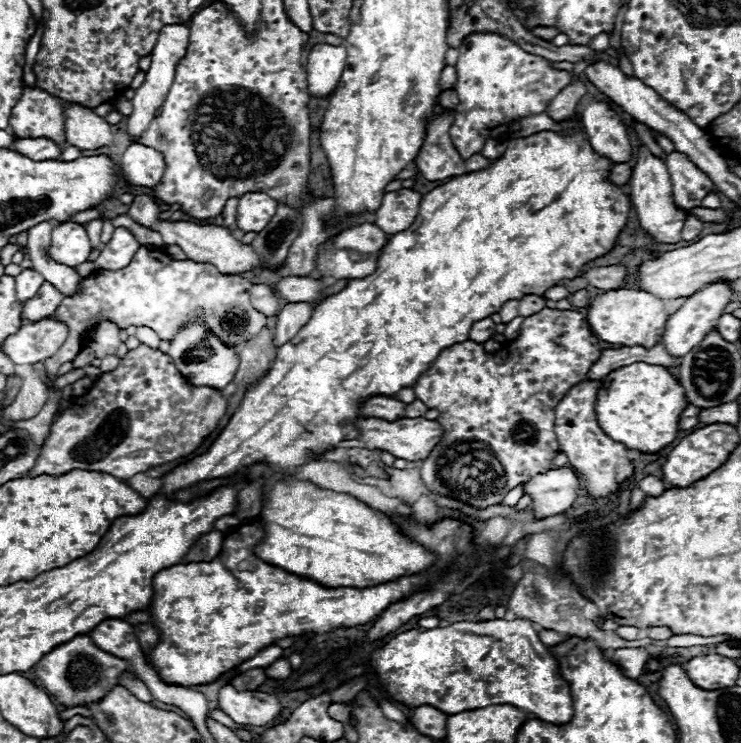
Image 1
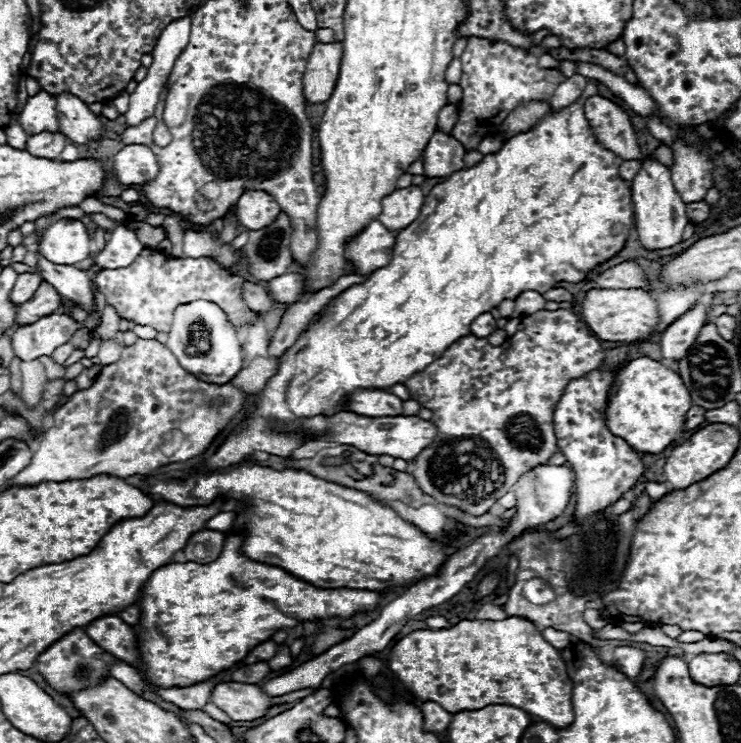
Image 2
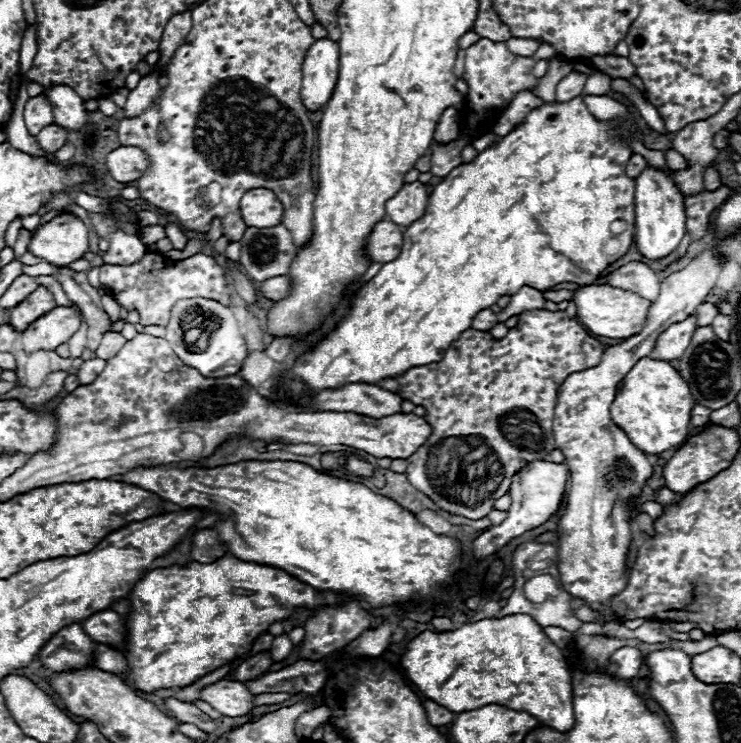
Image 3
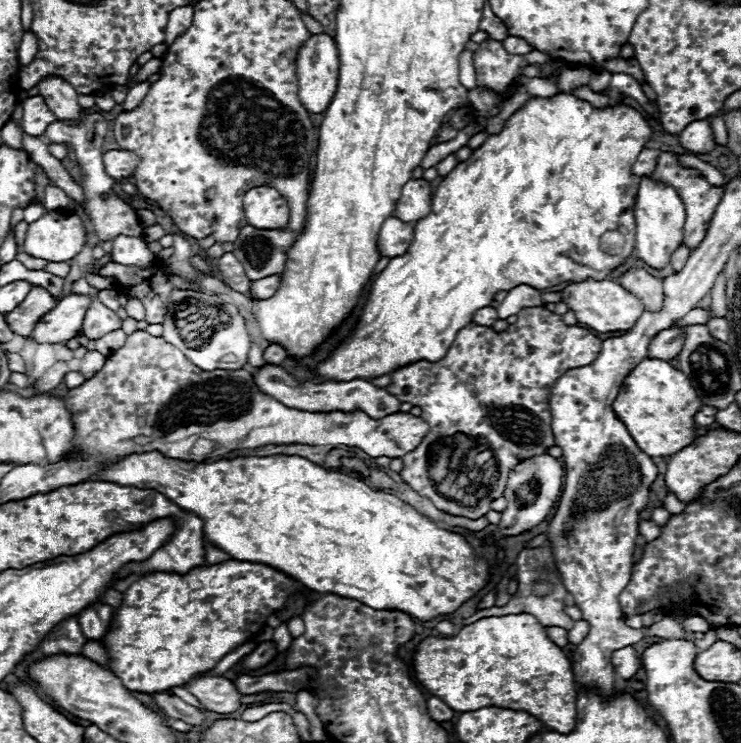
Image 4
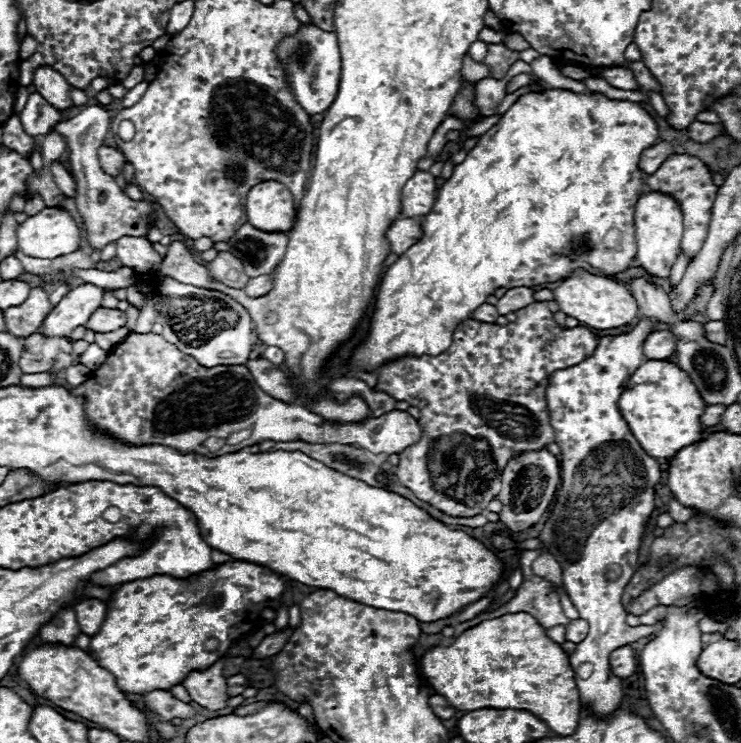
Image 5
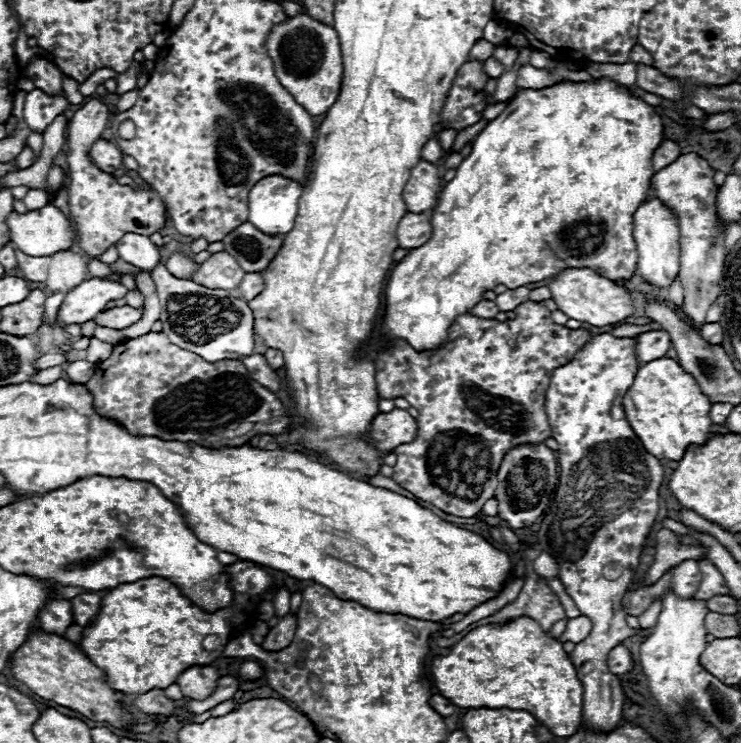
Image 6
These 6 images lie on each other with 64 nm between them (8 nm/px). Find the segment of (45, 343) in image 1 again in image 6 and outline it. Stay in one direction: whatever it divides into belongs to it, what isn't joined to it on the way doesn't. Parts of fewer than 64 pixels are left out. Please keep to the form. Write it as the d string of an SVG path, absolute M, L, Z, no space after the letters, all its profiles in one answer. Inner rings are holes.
M102 278L84 280L66 294L56 326L88 322L98 312L102 312L110 300L120 300L126 296L126 292L128 288L122 282L112 282Z

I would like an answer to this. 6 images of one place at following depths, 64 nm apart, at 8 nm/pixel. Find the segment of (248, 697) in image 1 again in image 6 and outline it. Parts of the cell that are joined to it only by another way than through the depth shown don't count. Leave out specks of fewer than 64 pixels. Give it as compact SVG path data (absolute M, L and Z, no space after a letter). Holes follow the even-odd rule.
M190 666L176 678L176 684L180 686L180 690L186 698L202 700L202 698L208 698L214 692L218 678L220 676L218 676L216 668Z

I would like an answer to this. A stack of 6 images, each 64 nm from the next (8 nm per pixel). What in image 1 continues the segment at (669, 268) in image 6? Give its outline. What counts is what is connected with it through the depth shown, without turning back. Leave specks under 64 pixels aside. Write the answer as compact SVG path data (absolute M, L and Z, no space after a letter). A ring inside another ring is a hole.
M640 148L634 158L634 168L632 168L632 178L628 182L630 186L630 200L638 216L640 230L652 240L660 244L676 244L682 240L682 228L686 222L686 212L674 204L672 198L672 184L670 184L670 174L666 170L666 164L652 156L648 148Z

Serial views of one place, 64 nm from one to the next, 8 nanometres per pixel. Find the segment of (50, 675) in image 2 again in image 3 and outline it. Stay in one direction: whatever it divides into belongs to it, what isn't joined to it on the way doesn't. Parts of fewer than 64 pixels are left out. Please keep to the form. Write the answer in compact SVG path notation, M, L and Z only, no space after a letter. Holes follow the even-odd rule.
M70 624L58 630L42 648L40 648L40 662L44 668L60 672L66 668L78 668L86 664L94 664L90 654L96 642L90 640L80 624Z

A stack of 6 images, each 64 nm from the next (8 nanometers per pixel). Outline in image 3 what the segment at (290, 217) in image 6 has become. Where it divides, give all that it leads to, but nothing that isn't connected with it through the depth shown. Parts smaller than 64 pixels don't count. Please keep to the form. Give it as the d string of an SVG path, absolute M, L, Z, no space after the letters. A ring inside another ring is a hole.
M252 188L240 200L240 212L246 226L272 228L284 220L284 206L268 188Z

